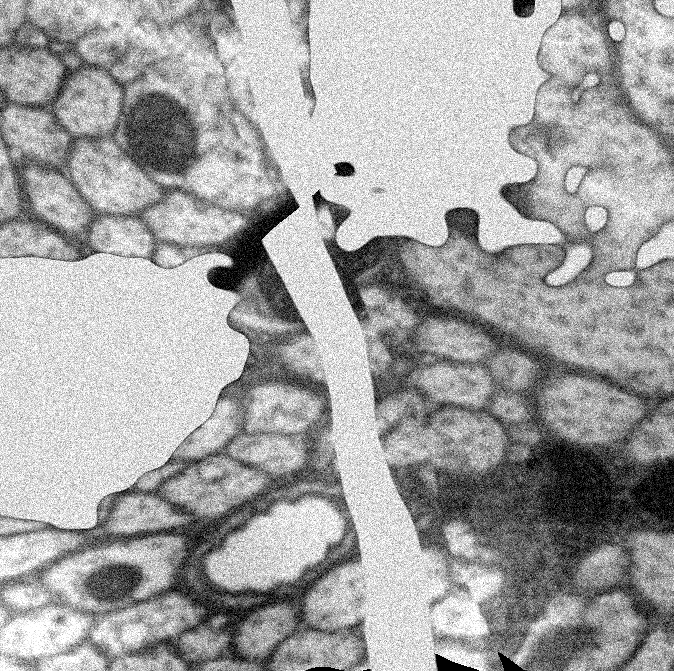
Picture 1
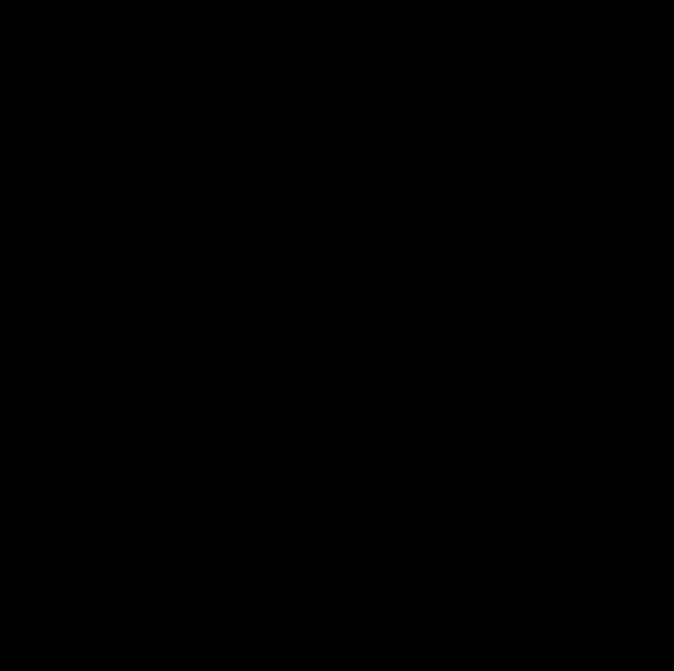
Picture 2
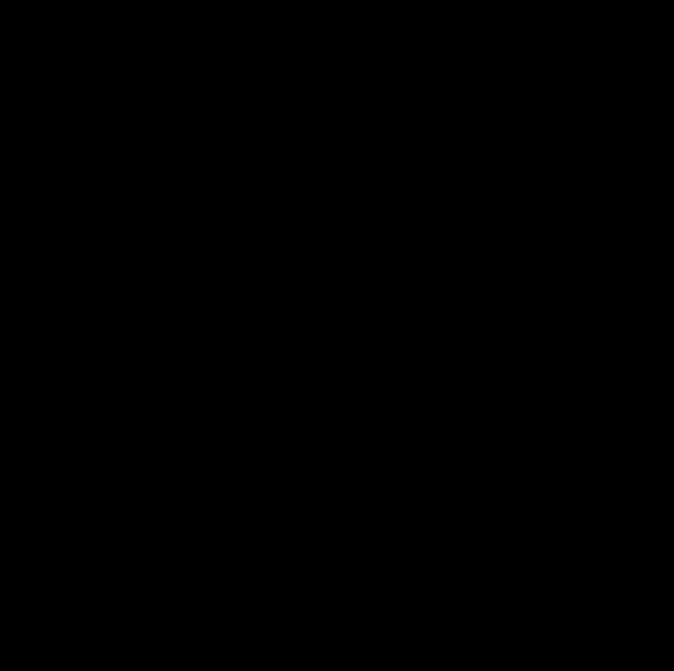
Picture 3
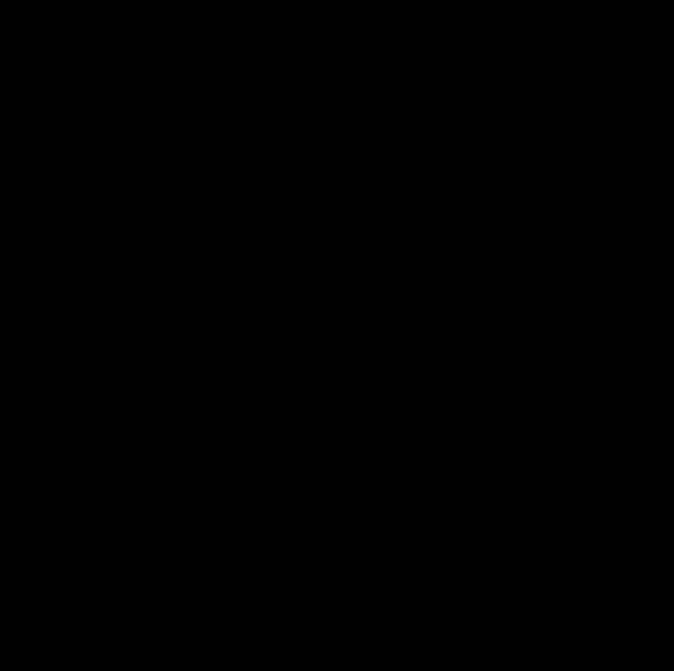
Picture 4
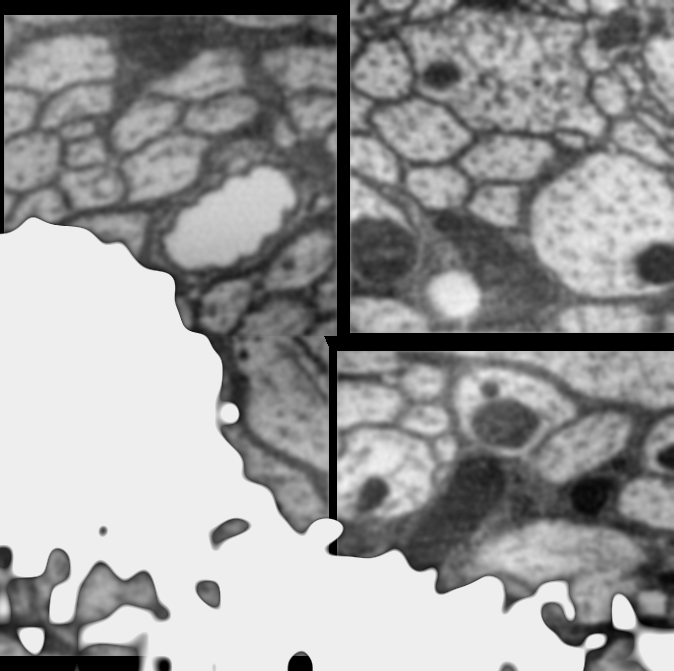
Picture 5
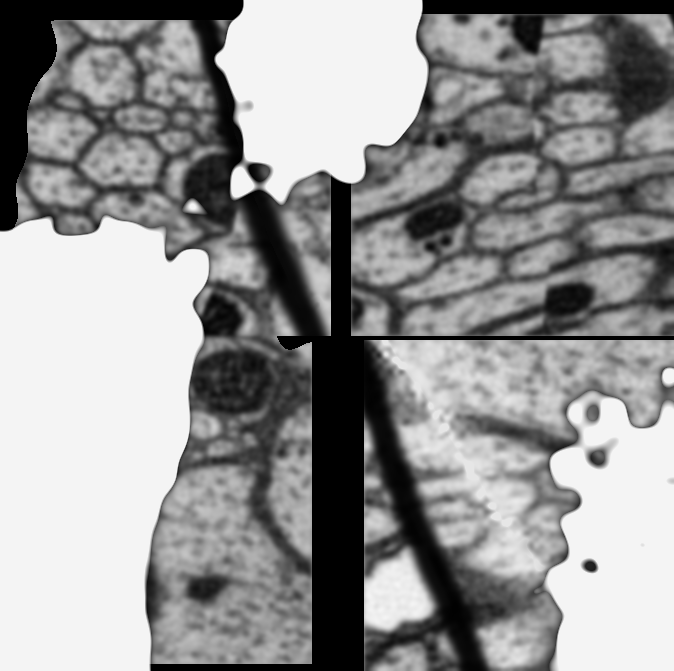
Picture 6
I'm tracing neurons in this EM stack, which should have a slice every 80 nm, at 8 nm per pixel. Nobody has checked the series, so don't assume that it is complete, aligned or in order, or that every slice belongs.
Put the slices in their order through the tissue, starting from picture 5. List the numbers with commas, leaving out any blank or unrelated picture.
5, 1, 6

